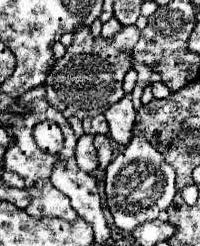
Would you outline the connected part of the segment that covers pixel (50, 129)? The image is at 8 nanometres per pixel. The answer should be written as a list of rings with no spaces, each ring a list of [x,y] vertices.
[[[39,123],[33,129],[33,137],[39,147],[49,153],[59,153],[63,147],[63,133],[55,123]]]

